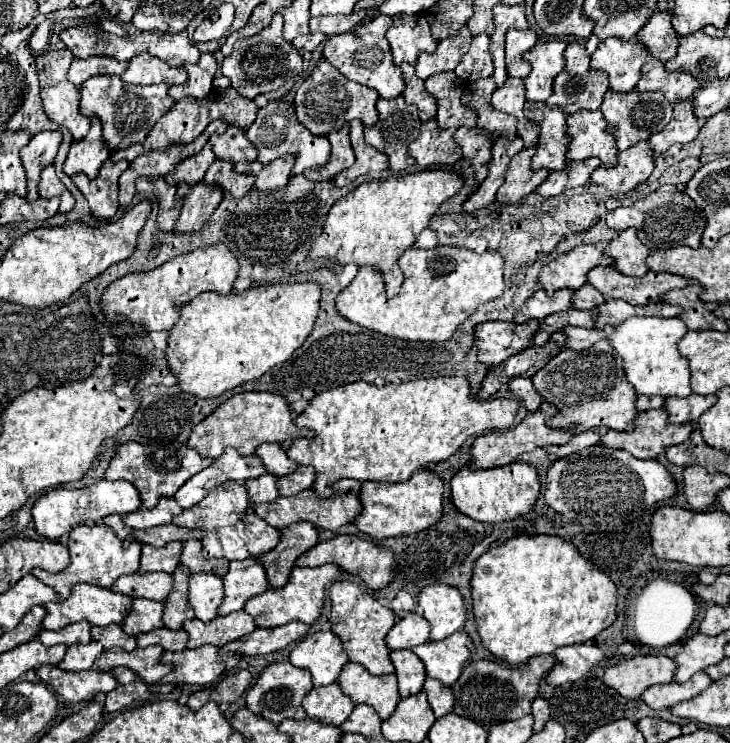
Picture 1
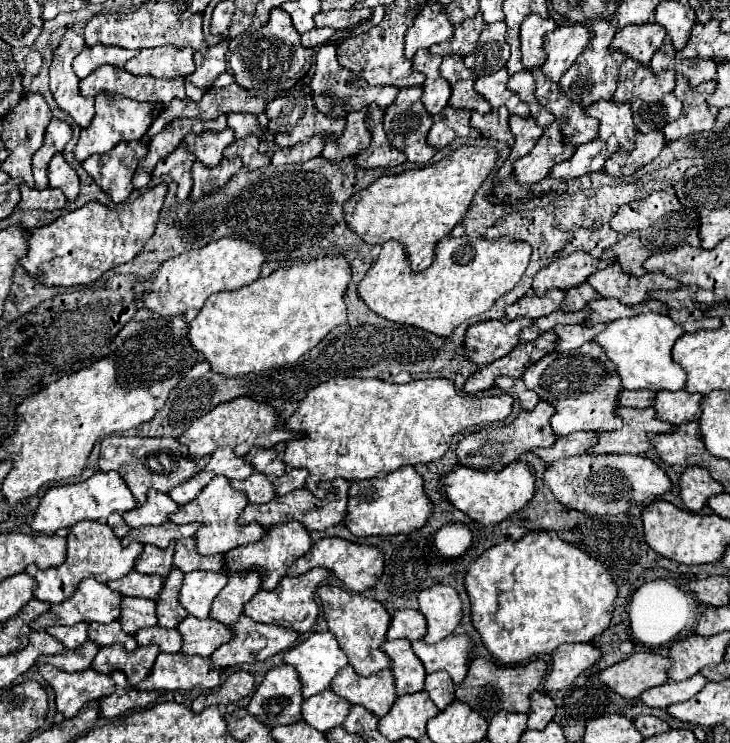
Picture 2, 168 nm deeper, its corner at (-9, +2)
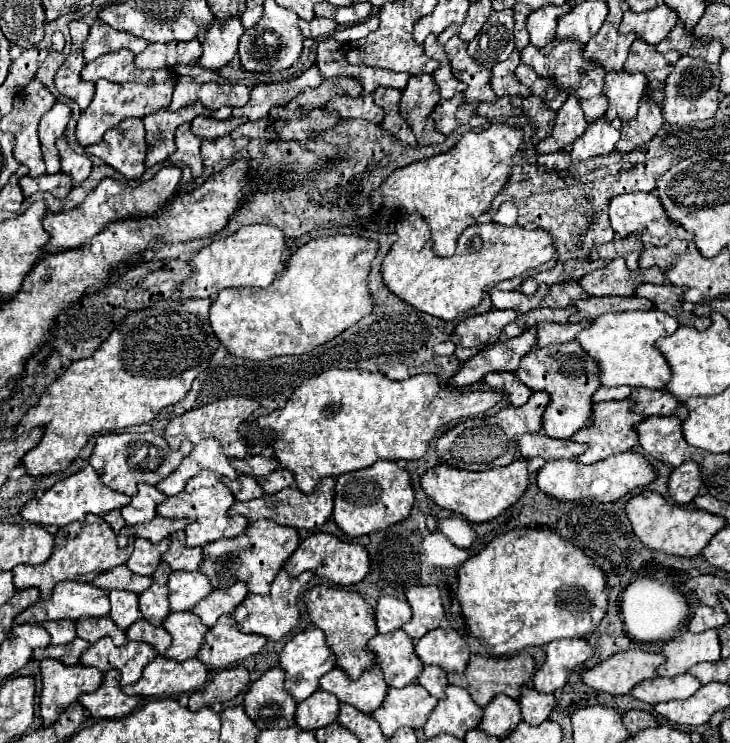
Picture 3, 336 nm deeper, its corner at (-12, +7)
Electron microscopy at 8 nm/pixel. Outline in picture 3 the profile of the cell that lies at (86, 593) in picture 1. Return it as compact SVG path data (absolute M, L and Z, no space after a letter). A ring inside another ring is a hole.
M64 581L50 599L32 605L28 611L20 613L16 625L24 623L44 623L48 619L82 619L82 617L106 617L110 613L108 591L96 587L94 583Z

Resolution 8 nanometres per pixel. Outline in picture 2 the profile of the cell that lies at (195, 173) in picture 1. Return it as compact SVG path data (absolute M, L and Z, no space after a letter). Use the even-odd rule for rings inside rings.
M225 128L221 132L201 132L197 136L187 134L185 142L187 148L197 156L199 162L207 164L209 168L213 168L217 162L221 162L223 158L223 150L235 140L233 130Z

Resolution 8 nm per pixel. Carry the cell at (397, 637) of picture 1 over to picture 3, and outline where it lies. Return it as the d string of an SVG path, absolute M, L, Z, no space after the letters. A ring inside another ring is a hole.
M380 597L376 605L376 625L378 633L392 633L404 627L412 619L412 609L406 601L396 597Z

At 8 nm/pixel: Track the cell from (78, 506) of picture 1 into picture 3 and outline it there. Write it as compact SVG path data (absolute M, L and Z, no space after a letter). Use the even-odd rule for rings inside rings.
M88 465L86 469L70 475L64 481L58 481L56 485L52 485L40 499L32 499L28 501L22 509L20 515L28 521L28 523L38 523L38 525L58 525L64 527L72 521L84 521L84 517L88 513L94 515L104 515L112 509L122 509L124 505L130 503L130 497L118 491L112 491L108 485L102 483L100 475L96 473L96 469L92 465Z

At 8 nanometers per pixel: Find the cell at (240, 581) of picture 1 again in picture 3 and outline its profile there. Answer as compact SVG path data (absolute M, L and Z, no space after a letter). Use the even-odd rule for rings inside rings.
M238 581L238 583L234 583L228 589L216 589L216 591L212 591L212 595L204 597L192 609L192 613L196 613L202 619L204 625L212 627L212 625L216 625L218 617L222 617L224 613L232 613L242 603L242 599L246 599L246 595L248 595L246 583Z

